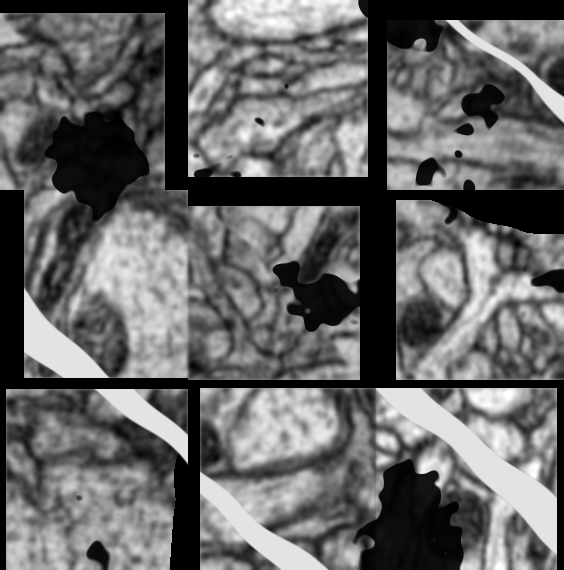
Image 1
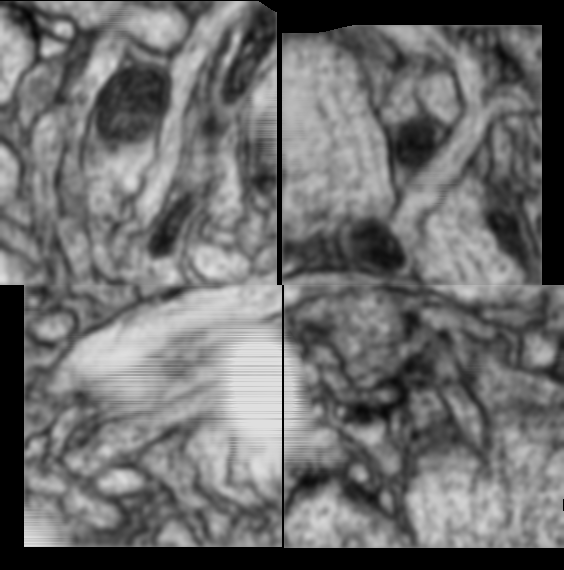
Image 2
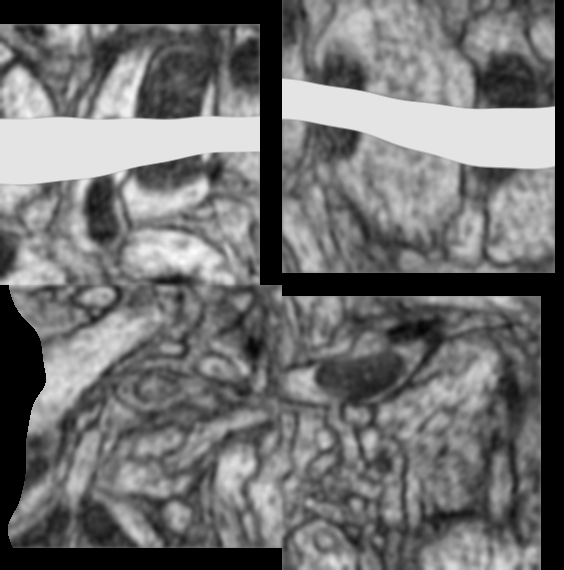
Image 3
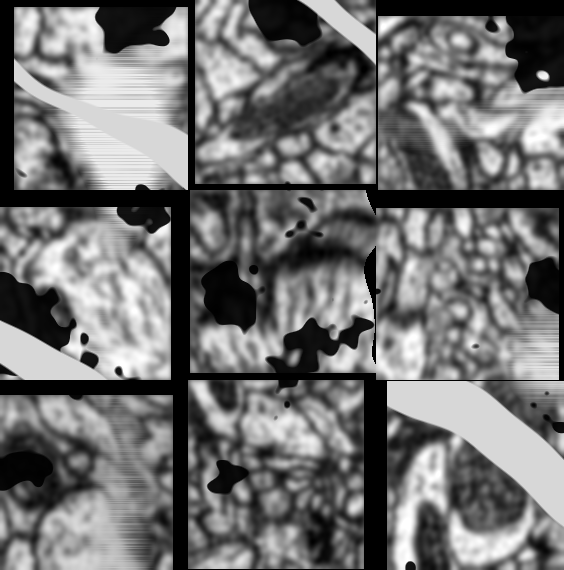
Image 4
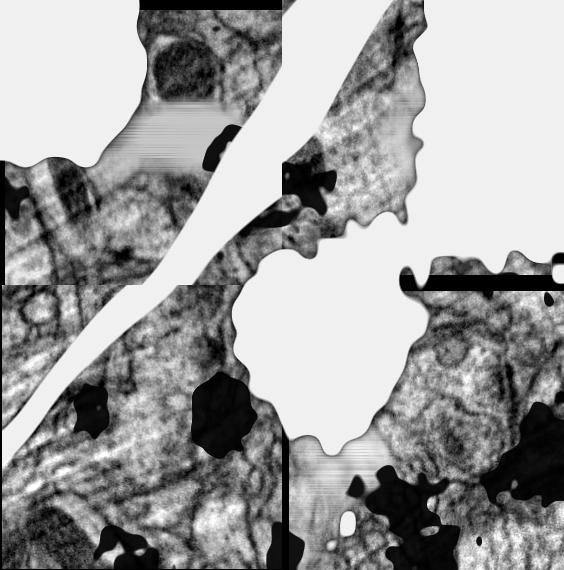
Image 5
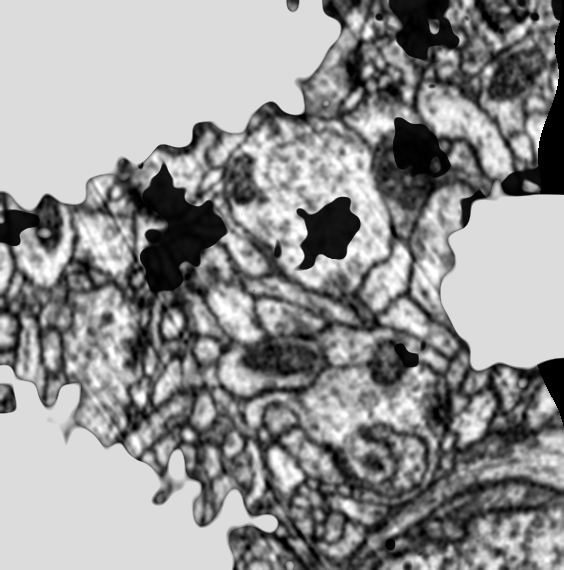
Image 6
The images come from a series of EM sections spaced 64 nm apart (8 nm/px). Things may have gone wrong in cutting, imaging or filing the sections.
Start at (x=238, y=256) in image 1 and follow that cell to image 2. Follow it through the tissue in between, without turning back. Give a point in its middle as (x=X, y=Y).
(x=101, y=199)

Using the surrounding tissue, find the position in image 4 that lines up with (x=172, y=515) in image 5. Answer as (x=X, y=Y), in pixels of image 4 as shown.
(x=504, y=130)

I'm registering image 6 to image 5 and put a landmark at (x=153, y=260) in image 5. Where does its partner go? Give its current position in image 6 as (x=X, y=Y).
(x=113, y=271)

